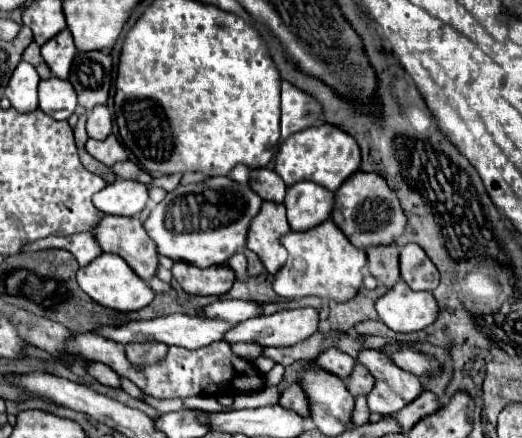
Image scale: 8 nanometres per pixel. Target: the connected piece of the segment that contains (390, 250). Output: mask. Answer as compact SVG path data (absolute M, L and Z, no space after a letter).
M381 245L381 247L369 247L369 273L385 287L393 287L397 281L401 281L401 269L399 269L399 251L397 245Z

